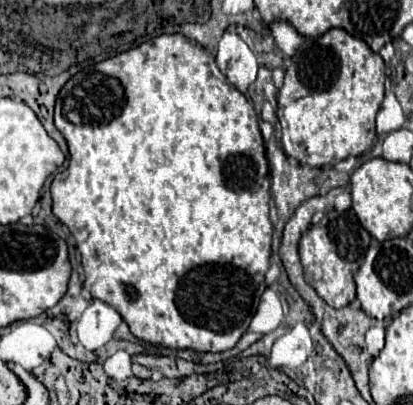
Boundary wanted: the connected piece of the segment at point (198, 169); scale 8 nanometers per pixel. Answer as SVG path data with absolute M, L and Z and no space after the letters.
M188 24L194 29L189 37L182 33L159 35L154 41L146 41L134 49L104 59L94 67L84 69L68 79L68 83L60 89L56 99L54 123L68 143L70 161L68 167L54 177L50 193L54 215L70 229L70 233L78 241L78 249L82 253L82 269L86 275L84 289L88 289L94 299L100 299L110 307L114 307L128 323L132 335L138 337L140 341L160 343L170 349L192 349L198 353L206 353L206 351L226 351L238 343L238 339L248 331L250 321L260 303L260 297L266 289L264 275L270 267L270 241L272 241L272 221L268 215L270 169L264 153L264 139L252 103L246 99L246 95L234 89L220 73L215 61L218 45L214 47L212 53L202 45L204 37L201 32L204 32L206 25Z

